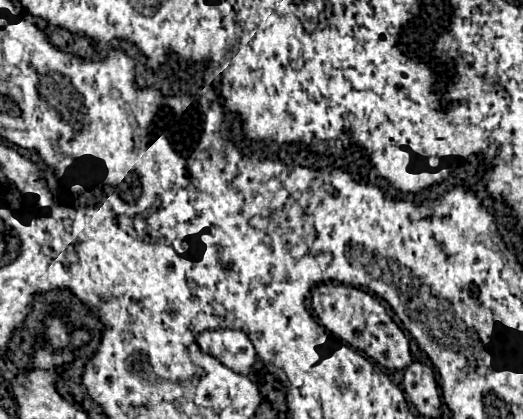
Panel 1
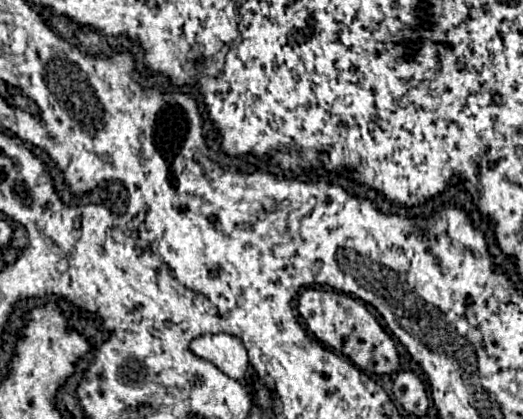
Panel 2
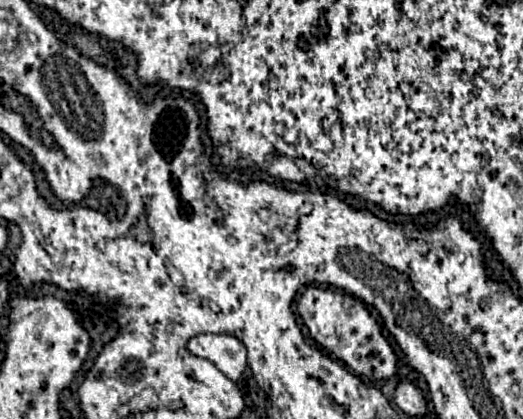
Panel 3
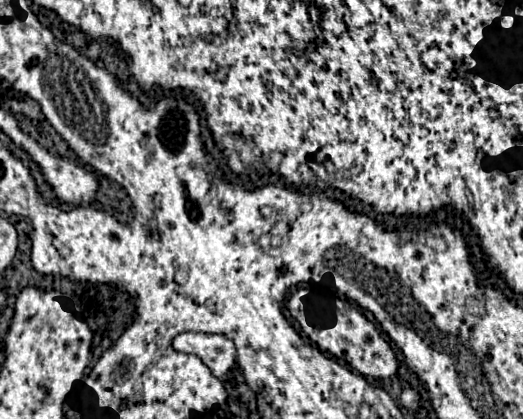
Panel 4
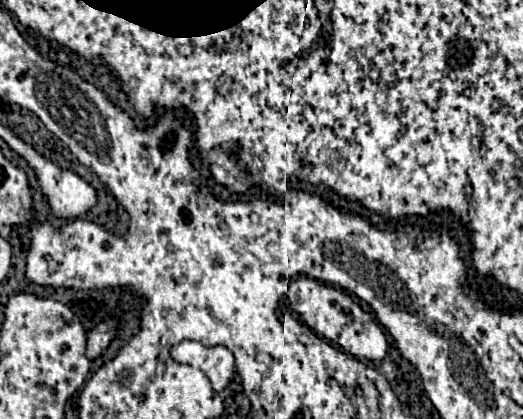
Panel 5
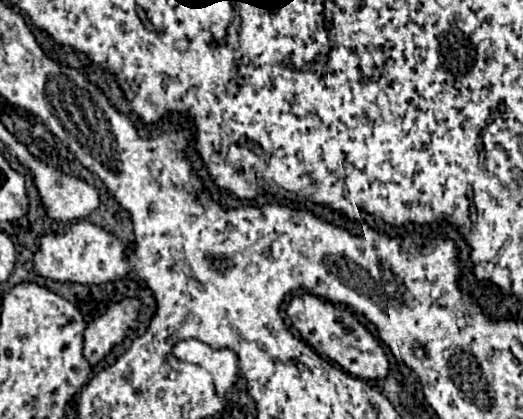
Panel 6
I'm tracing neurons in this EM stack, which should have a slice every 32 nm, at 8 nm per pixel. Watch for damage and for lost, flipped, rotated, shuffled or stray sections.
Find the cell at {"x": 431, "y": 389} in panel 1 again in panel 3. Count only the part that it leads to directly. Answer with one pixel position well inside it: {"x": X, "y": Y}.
{"x": 409, "y": 397}

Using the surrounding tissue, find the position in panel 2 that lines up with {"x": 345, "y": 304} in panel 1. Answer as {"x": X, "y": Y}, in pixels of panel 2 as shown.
{"x": 335, "y": 310}

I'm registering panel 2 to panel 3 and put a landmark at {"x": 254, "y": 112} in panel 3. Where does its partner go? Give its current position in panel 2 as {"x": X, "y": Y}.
{"x": 252, "y": 109}

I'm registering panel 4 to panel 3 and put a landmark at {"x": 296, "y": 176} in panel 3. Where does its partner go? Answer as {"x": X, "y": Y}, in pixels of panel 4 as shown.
{"x": 305, "y": 172}

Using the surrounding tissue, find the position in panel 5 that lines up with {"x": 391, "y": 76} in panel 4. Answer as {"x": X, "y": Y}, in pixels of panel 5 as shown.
{"x": 392, "y": 66}

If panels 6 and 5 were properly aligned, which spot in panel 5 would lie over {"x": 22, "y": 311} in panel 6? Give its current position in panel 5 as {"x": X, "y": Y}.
{"x": 20, "y": 313}

